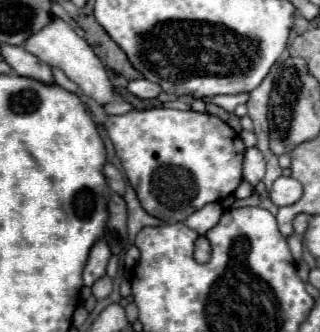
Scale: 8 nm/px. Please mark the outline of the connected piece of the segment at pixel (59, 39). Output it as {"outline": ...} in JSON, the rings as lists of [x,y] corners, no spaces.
{"outline":[[[54,16],[54,20],[50,24],[46,24],[46,28],[42,28],[42,32],[36,32],[34,36],[30,36],[30,40],[26,40],[24,48],[38,56],[42,62],[46,62],[52,68],[60,68],[72,82],[78,84],[80,92],[86,98],[94,98],[98,104],[108,104],[114,100],[114,86],[108,78],[108,72],[104,68],[104,64],[98,60],[98,56],[92,52],[92,48],[88,46],[88,42],[78,36],[72,28],[72,24],[64,22],[62,18]]]}

